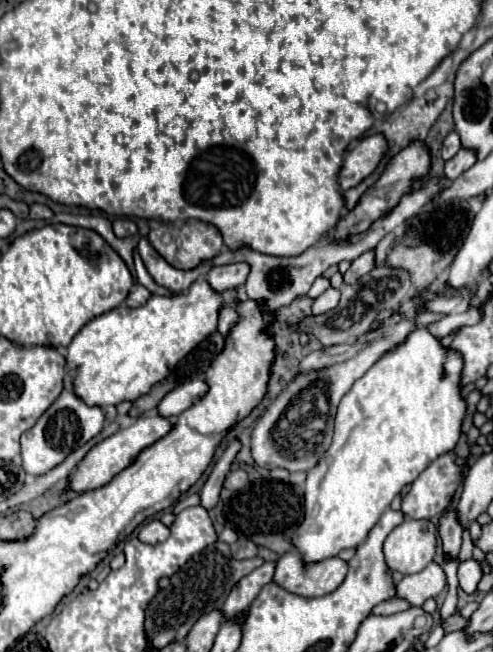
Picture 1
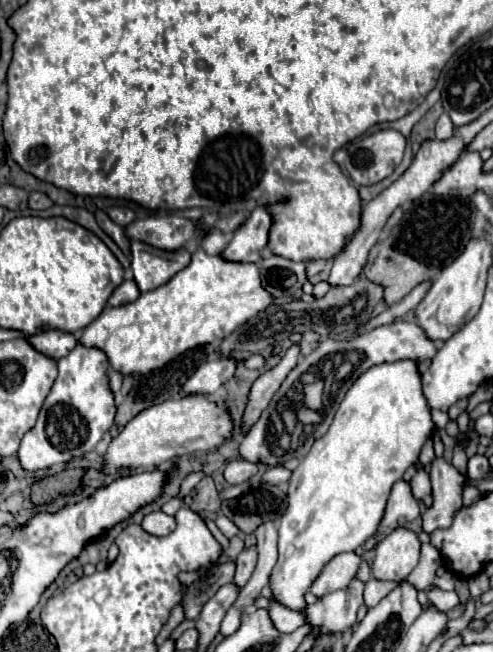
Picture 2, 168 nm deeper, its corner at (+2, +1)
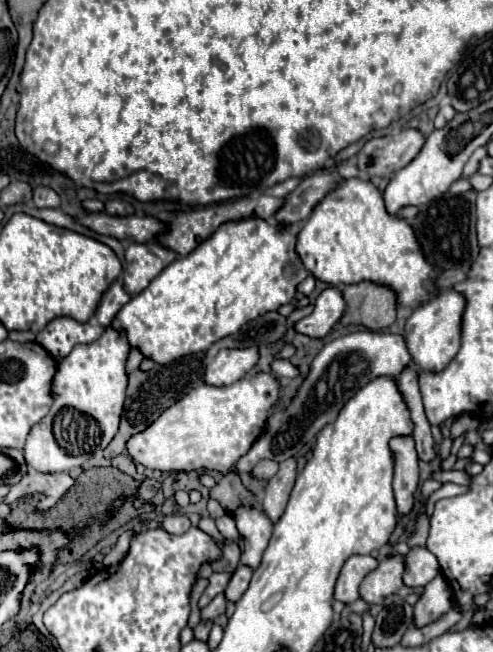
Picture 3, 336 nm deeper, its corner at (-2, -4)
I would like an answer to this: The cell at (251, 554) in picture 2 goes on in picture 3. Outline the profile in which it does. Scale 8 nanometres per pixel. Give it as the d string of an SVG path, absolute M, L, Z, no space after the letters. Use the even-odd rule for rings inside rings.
M241 507L235 513L235 523L237 523L237 529L239 529L243 541L245 541L241 565L257 569L259 561L263 557L263 549L267 549L267 543L271 539L273 525L263 515L261 509L247 509L247 507Z

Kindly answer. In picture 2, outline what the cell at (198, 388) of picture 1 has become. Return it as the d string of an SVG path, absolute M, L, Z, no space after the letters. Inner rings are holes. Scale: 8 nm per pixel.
M221 356L211 362L205 362L187 380L183 390L187 394L207 394L209 396L215 390L219 390L227 380L233 378L235 368L237 368L237 362L231 356Z

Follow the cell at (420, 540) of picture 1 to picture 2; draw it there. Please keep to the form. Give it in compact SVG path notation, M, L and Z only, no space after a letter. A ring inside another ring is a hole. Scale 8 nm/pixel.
M395 528L375 548L375 560L371 574L377 580L403 580L419 562L421 542L415 532L407 528Z

